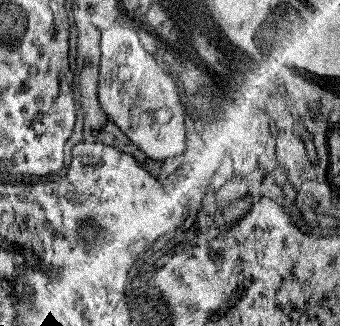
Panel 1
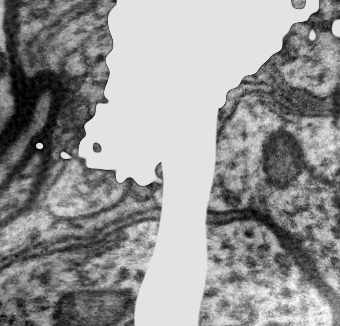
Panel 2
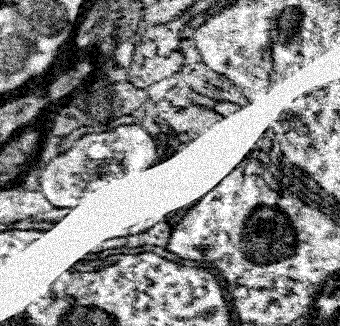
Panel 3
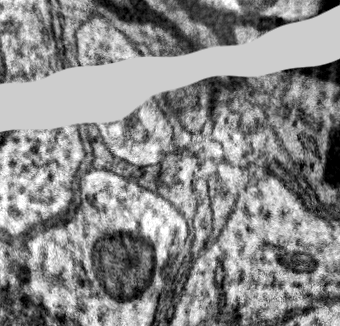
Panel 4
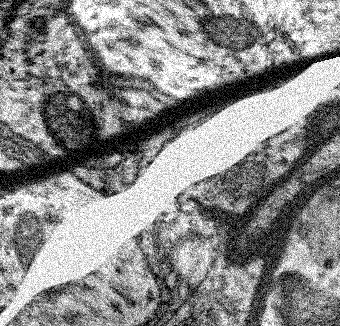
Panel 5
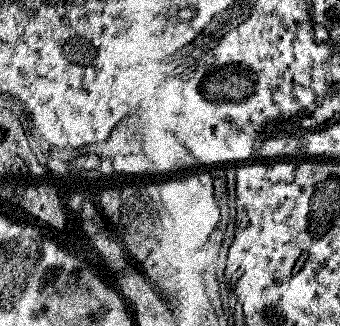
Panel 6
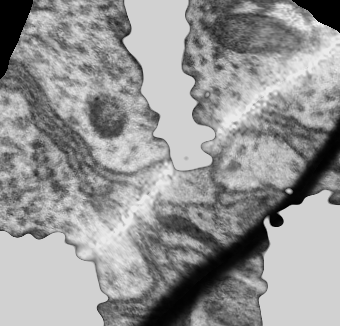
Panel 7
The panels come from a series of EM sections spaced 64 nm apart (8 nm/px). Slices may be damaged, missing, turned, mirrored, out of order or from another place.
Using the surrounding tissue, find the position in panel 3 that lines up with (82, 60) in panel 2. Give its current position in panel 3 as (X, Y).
(131, 53)

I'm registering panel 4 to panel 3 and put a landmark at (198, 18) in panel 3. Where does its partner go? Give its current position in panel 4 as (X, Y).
(287, 187)

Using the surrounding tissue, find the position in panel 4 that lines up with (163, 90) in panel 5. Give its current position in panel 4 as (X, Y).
(77, 172)

